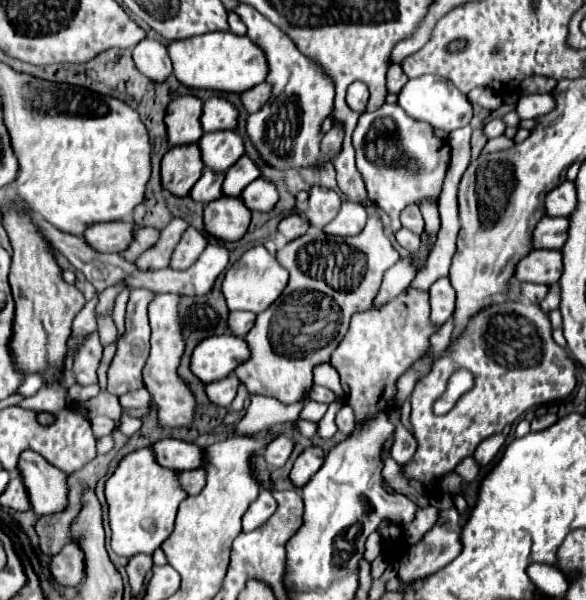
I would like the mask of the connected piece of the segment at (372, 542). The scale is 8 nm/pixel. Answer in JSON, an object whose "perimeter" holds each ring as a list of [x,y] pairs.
{"perimeter":[[[372,533],[366,541],[366,553],[364,559],[366,561],[374,561],[380,553],[384,551],[384,541],[380,541],[380,533]]]}

